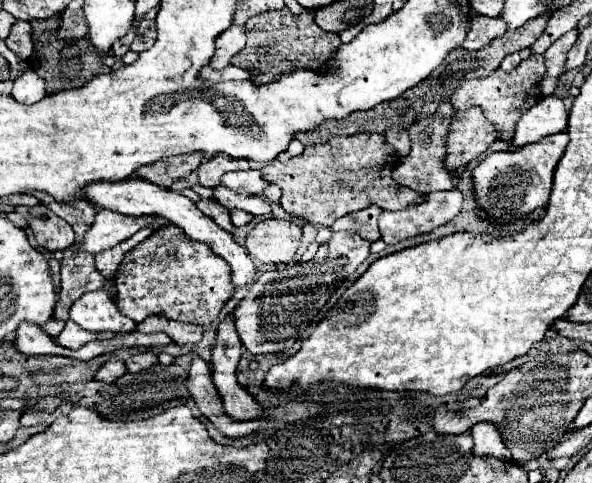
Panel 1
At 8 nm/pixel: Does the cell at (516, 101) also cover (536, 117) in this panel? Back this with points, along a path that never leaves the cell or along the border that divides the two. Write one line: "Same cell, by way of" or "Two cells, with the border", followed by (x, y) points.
Two cells, with the border (513, 147), (516, 123), (543, 96)

